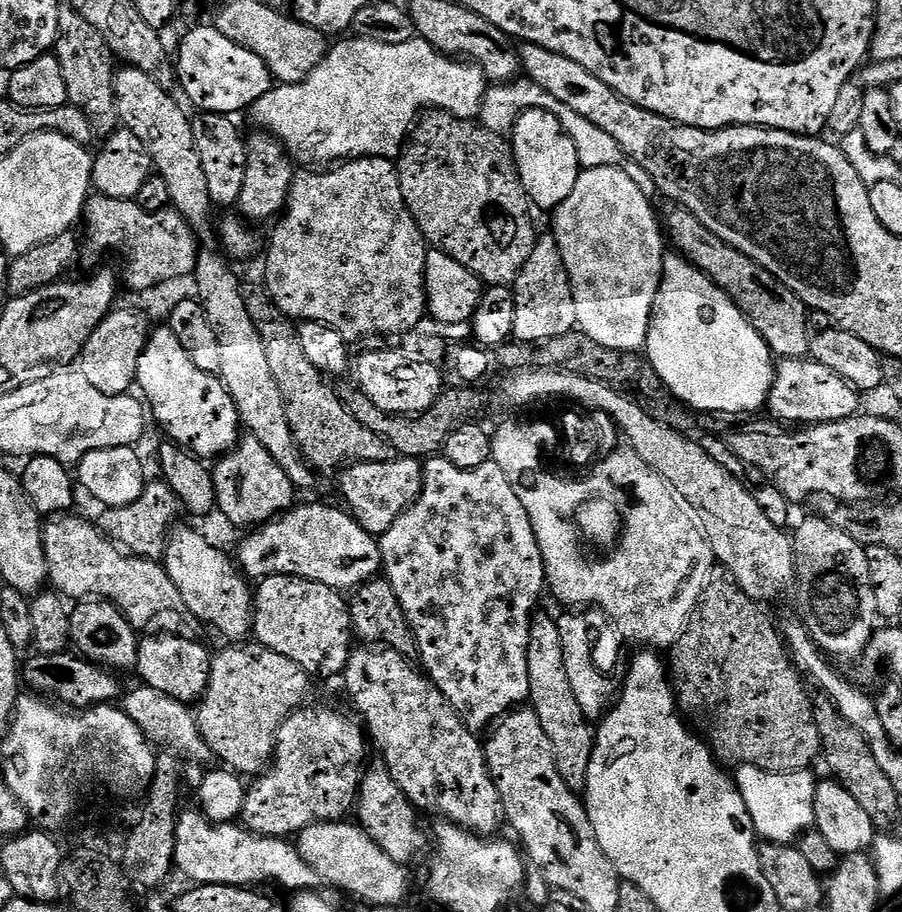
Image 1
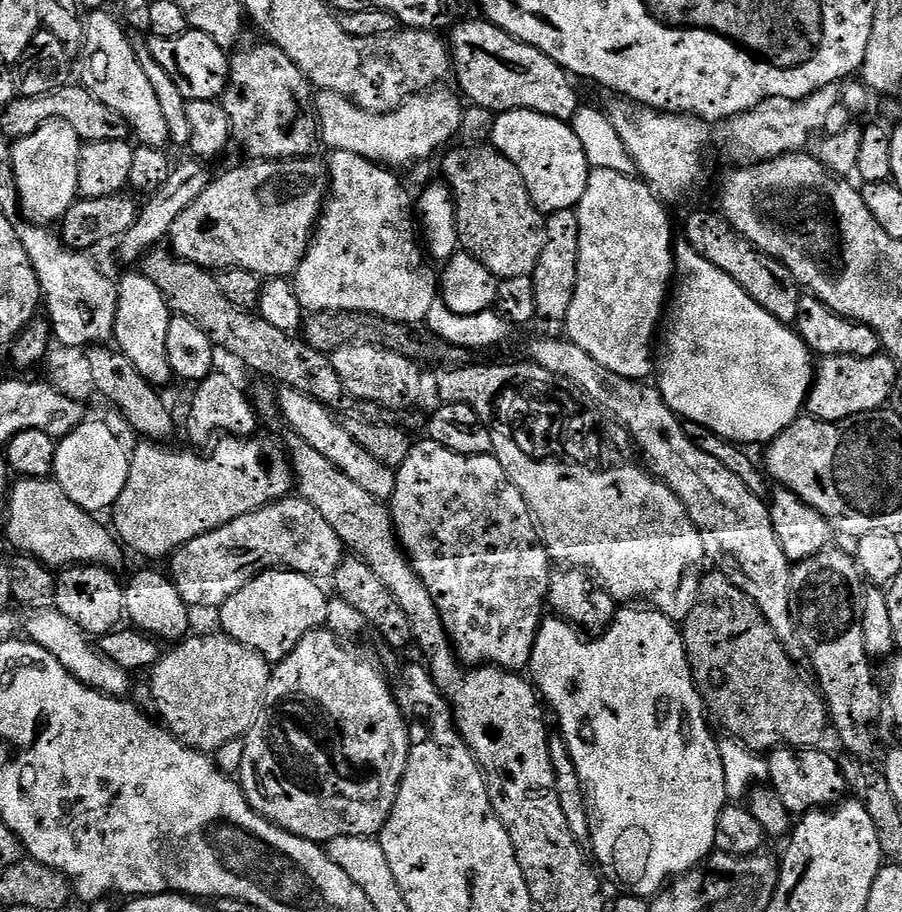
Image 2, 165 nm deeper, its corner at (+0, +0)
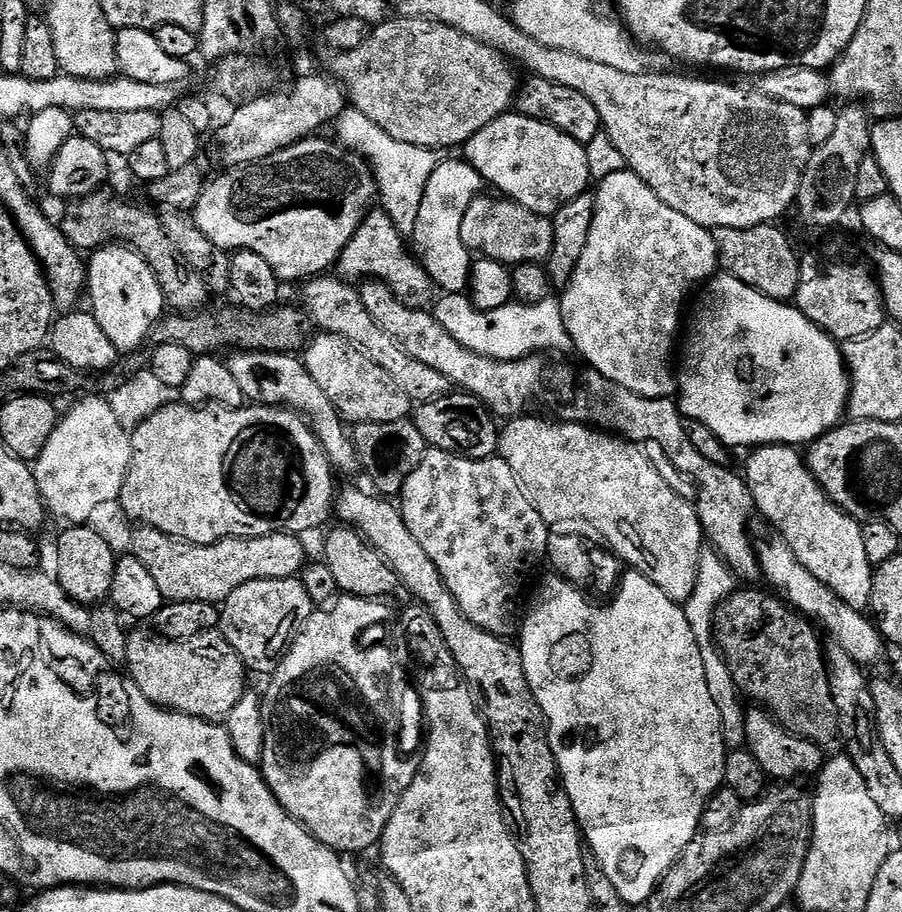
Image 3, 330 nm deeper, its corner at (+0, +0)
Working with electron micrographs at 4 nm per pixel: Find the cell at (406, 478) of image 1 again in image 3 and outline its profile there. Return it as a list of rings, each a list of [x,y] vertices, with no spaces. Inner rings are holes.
[[[239,350],[231,353],[226,363],[230,374],[238,381],[245,401],[252,404],[266,404],[269,406],[283,406],[300,413],[312,428],[312,433],[328,455],[328,461],[333,469],[340,472],[360,472],[362,465],[356,447],[352,441],[345,421],[341,420],[334,402],[326,398],[322,386],[310,378],[310,370],[306,370],[303,359],[299,355],[287,352],[242,352]]]

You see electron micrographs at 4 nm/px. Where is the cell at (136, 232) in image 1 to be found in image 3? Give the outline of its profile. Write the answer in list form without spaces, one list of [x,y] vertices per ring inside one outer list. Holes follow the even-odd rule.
[[[309,138],[294,146],[286,146],[286,150],[278,150],[278,154],[270,154],[270,158],[228,168],[213,184],[212,181],[205,183],[204,193],[194,209],[198,230],[219,248],[254,250],[254,254],[270,262],[274,274],[282,282],[307,282],[313,276],[325,275],[331,269],[328,267],[339,261],[350,238],[354,238],[358,226],[377,199],[378,189],[372,167],[363,156],[349,152],[335,139],[320,139]]]

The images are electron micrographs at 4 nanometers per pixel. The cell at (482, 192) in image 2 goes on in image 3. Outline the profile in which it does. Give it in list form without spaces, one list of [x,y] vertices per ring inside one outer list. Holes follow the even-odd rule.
[[[481,194],[466,210],[462,218],[462,242],[469,253],[485,260],[497,260],[509,266],[518,264],[544,264],[554,250],[554,226],[542,213],[532,213],[503,195]]]

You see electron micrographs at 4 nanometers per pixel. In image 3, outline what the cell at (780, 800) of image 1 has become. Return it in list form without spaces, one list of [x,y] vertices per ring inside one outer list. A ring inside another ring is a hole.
[[[708,546],[700,554],[698,562],[698,578],[694,582],[694,590],[690,598],[683,601],[682,607],[686,614],[686,622],[690,622],[690,630],[694,630],[694,638],[700,647],[702,654],[702,666],[706,672],[706,687],[710,690],[711,697],[714,698],[714,706],[718,706],[718,714],[722,714],[722,730],[724,731],[724,743],[729,749],[735,750],[744,744],[744,714],[745,707],[740,706],[742,701],[741,693],[736,687],[734,678],[724,661],[724,655],[716,647],[715,639],[712,635],[714,630],[714,614],[716,608],[728,595],[738,588],[738,577],[730,570],[730,566],[725,562],[716,549]]]

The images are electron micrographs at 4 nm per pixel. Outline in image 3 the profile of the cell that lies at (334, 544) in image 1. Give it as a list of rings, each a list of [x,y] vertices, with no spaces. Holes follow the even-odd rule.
[[[143,526],[135,529],[137,532],[132,536],[131,555],[138,557],[146,566],[146,570],[150,570],[150,574],[154,578],[154,583],[158,585],[158,590],[162,590],[165,601],[177,600],[178,602],[210,602],[217,606],[223,605],[226,598],[230,598],[230,594],[234,594],[234,590],[238,590],[238,586],[242,586],[246,582],[254,582],[255,580],[269,580],[270,578],[278,578],[279,580],[291,580],[299,577],[303,573],[306,557],[304,557],[304,544],[299,535],[290,532],[275,532],[274,534],[266,534],[265,536],[232,536],[229,540],[220,540],[216,544],[185,544],[177,542],[172,536],[162,534],[162,530],[154,530],[153,528],[145,528]]]

